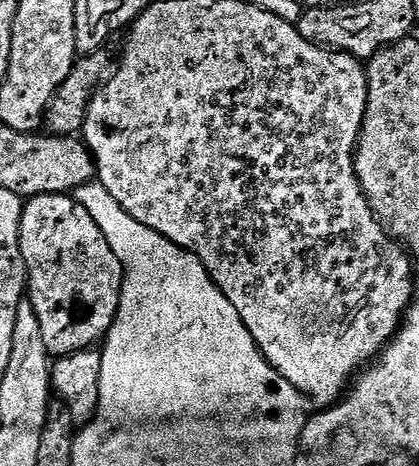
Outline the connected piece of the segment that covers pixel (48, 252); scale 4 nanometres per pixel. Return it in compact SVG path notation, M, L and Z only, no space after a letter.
M37 194L34 198L29 199L22 208L20 248L26 261L28 301L30 301L32 308L36 312L36 320L40 320L40 332L44 336L44 344L51 355L61 356L71 354L73 350L84 350L101 343L116 320L116 312L118 311L120 296L122 295L122 275L124 271L122 269L122 262L118 259L117 252L112 248L112 244L108 244L104 232L100 232L96 220L92 220L92 216L88 214L88 208L80 205L70 194Z

